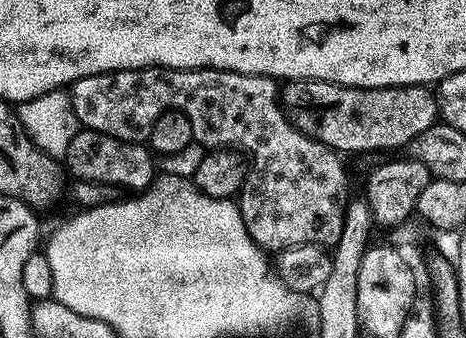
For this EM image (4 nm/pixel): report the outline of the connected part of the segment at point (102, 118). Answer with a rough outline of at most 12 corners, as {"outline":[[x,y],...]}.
{"outline":[[171,67],[77,79],[88,131],[149,140],[177,109],[252,156],[237,204],[263,252],[344,230],[339,152],[267,75]]}

